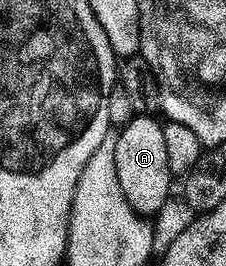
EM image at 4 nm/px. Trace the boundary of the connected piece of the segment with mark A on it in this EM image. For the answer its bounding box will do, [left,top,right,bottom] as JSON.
[115,116,175,216]

